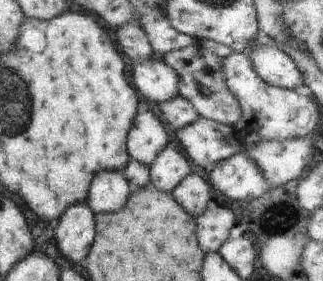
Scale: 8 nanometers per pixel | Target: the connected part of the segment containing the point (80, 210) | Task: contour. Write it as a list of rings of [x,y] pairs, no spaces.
[[[88,205],[70,206],[53,227],[60,254],[64,254],[68,262],[83,264],[94,242],[94,216]]]

